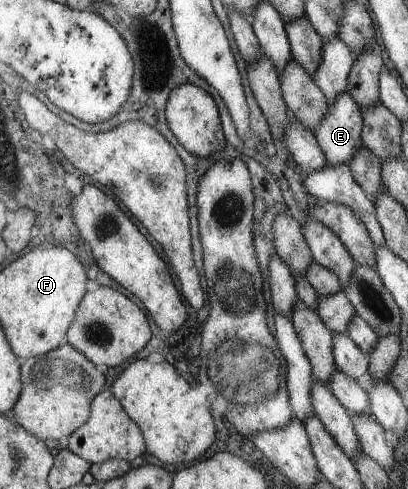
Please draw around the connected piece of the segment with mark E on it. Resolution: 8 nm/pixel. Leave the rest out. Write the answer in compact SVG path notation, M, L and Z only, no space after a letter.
M348 93L340 94L334 103L329 104L327 114L324 115L320 127L314 132L328 164L349 165L349 161L357 154L357 150L363 147L361 112L358 104Z

